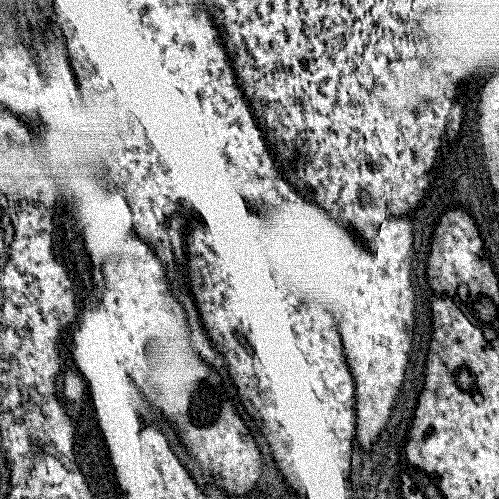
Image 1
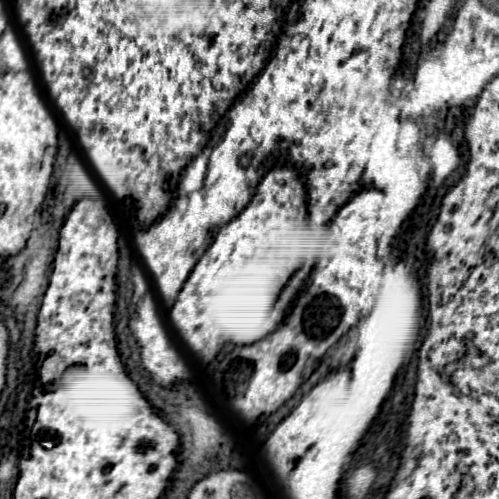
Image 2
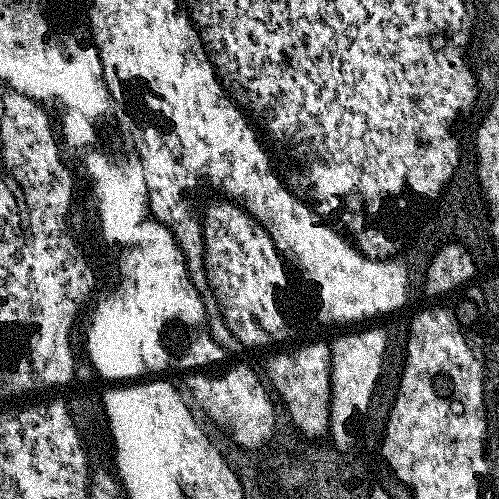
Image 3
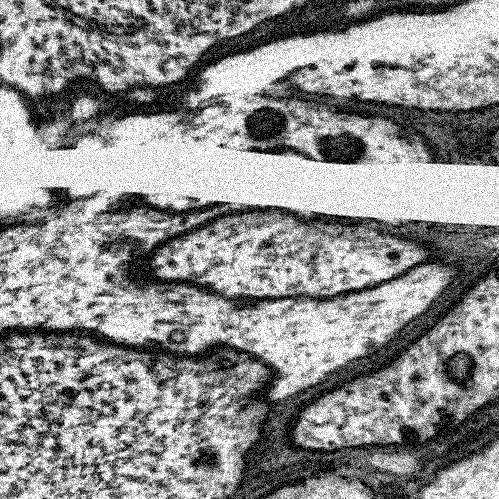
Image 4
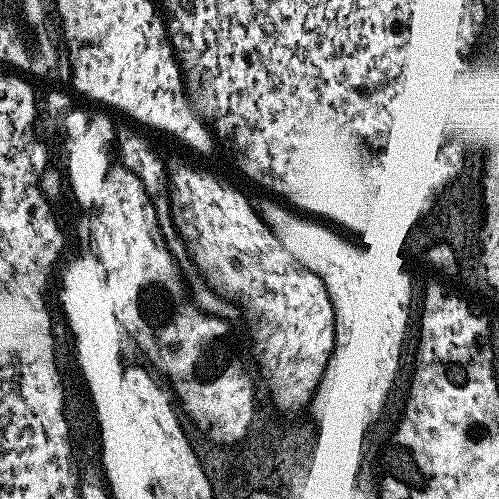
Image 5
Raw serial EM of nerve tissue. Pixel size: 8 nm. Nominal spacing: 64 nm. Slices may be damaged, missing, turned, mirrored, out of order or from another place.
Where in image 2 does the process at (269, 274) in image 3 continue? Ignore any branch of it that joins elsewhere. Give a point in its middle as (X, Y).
(253, 254)

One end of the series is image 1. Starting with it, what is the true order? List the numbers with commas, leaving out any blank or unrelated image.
1, 3, 5, 4, 2

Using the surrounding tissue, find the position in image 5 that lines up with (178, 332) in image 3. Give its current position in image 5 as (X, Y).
(160, 306)

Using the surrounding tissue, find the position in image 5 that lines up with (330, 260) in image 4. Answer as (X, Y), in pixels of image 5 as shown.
(291, 301)

